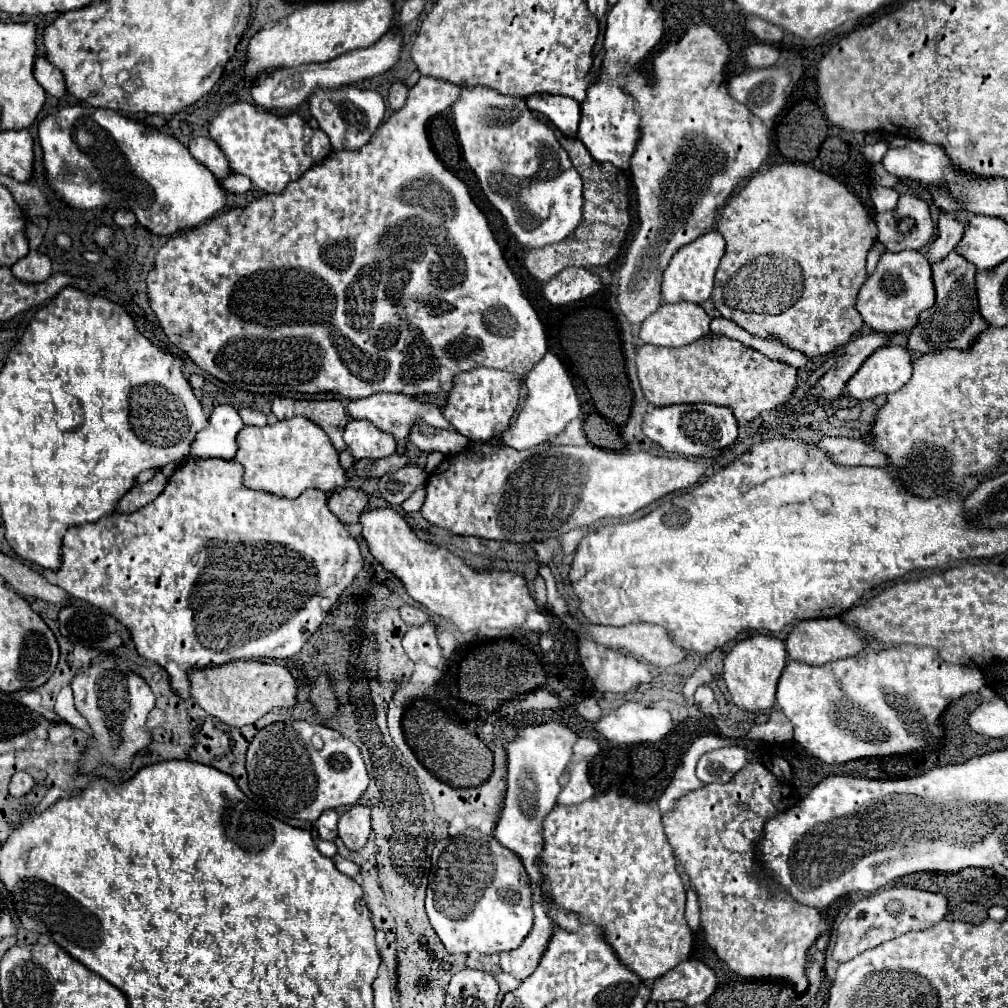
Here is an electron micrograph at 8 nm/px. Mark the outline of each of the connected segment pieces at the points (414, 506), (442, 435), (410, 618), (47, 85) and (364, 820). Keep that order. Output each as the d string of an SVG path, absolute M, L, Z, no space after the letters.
M420 484L418 486L418 490L414 492L414 496L410 496L404 504L402 504L402 508L404 508L404 512L418 512L420 510L420 506L424 504L424 498L426 498L426 484Z
M424 422L416 424L416 428L412 428L412 434L410 436L412 436L410 440L420 450L426 450L426 452L442 452L444 456L448 456L448 454L460 454L470 444L470 440L466 436L460 436L460 432L430 428Z
M402 606L400 608L400 612L402 612L402 616L404 616L404 620L410 624L410 626L416 626L416 624L422 624L422 622L426 622L426 614L424 614L424 610L420 610L420 608L416 608L416 606Z
M40 56L36 60L34 76L48 94L52 94L56 98L66 98L68 90L66 90L66 80L64 80L62 72L56 66L52 66L44 56Z
M354 804L350 810L346 810L338 820L338 836L352 852L364 848L370 836L370 808Z

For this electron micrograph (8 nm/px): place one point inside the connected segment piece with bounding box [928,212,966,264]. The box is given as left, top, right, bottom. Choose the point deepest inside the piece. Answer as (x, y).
(950, 230)

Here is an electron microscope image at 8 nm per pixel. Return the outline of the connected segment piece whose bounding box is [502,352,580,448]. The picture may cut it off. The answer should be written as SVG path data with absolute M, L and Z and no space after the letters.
M548 352L540 364L532 368L532 372L524 380L528 388L528 396L520 408L518 420L514 426L508 428L508 432L502 434L502 440L506 446L512 448L530 448L536 444L546 442L550 436L560 434L566 424L580 416L580 400L576 396L576 390L572 386L572 380L564 368L564 364L558 360L556 354Z

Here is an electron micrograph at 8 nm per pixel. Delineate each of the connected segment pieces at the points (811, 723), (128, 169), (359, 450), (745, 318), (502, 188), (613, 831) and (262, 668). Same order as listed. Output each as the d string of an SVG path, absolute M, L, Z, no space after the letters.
M904 646L886 648L876 654L858 654L824 666L808 666L790 660L780 676L776 702L792 722L796 742L826 764L844 764L866 756L890 756L934 748L942 738L942 728L938 726L942 710L954 698L976 692L982 686L984 676L978 668L946 664L932 648Z
M66 106L38 124L38 138L44 152L44 176L50 190L72 210L96 208L128 208L136 214L138 222L156 234L174 234L176 230L194 228L226 206L226 188L216 176L200 164L188 148L174 136L160 132L142 122L130 120L116 110L92 106Z
M350 420L344 430L344 442L354 458L378 460L396 452L394 438L368 420Z
M798 162L774 164L770 170L758 172L754 178L750 178L750 182L738 194L734 194L728 200L728 204L724 206L724 210L720 214L718 230L726 240L726 254L722 256L722 262L720 262L718 272L716 272L712 302L714 302L714 306L720 310L720 314L724 318L740 324L744 330L748 330L748 332L752 332L756 336L776 334L780 340L788 342L788 346L804 352L810 358L836 350L838 346L846 344L862 328L864 322L860 318L860 312L856 310L856 298L858 298L858 290L862 288L862 284L868 278L866 276L866 254L874 246L874 242L878 238L878 226L870 218L870 214L864 210L860 200L844 184L840 184L836 178L832 178L832 176L828 176L828 174L808 166L808 164L798 164Z
M480 86L480 88L462 88L460 100L452 106L452 110L464 158L476 172L482 192L486 194L490 204L502 214L516 242L522 248L532 250L564 242L580 226L584 188L580 174L576 174L576 168L572 166L566 150L556 140L554 132L540 120L532 118L534 114L524 106L524 102L526 102L524 98L504 96L496 90Z
M608 792L608 794L600 794L594 796L592 800L586 800L584 804L576 804L576 806L554 806L550 816L544 820L544 850L540 854L542 858L542 872L544 872L544 890L546 890L546 902L548 902L548 914L556 920L556 924L562 924L562 928L568 930L576 930L578 922L570 922L566 920L566 912L576 912L582 916L582 922L594 922L598 926L604 928L604 932L608 934L608 942L612 944L614 952L618 952L618 956L622 958L622 964L626 964L630 970L636 970L638 976L642 980L652 980L658 978L660 974L666 974L668 970L676 968L676 964L684 962L690 952L692 952L692 932L688 928L688 924L684 922L684 886L682 880L676 872L676 860L672 854L672 848L668 844L668 838L664 834L662 822L660 822L660 810L654 808L648 802L638 802L626 794L618 794L618 792Z
M232 660L210 668L192 668L188 672L190 694L210 716L230 726L252 724L272 708L290 708L296 702L296 680L286 666L260 660Z

